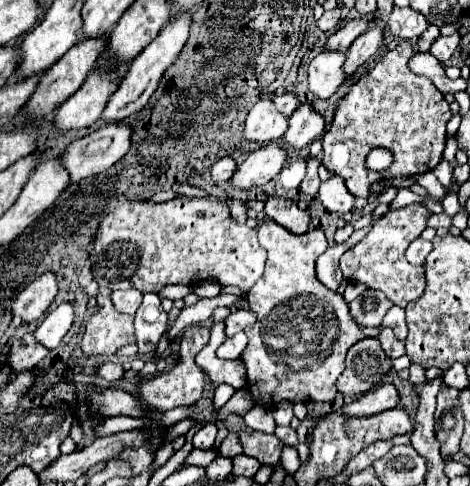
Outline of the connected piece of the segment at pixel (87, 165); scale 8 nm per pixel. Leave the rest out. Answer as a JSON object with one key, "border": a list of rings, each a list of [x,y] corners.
{"border":[[[126,124],[102,126],[66,146],[60,162],[70,174],[70,184],[100,174],[118,162],[130,148],[130,134],[132,130]]]}

